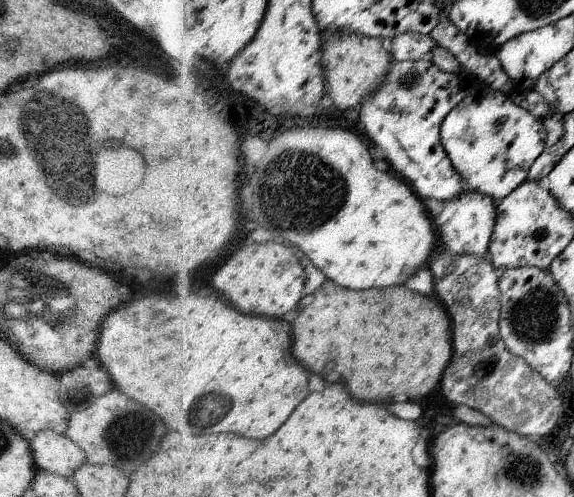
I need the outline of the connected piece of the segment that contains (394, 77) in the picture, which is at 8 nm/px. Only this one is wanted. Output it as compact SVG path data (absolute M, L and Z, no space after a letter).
M430 57L418 63L393 60L386 83L362 105L364 131L382 147L391 170L404 177L423 199L444 202L463 193L462 178L441 143L441 123L455 103L468 96L467 76L464 72L446 73Z

